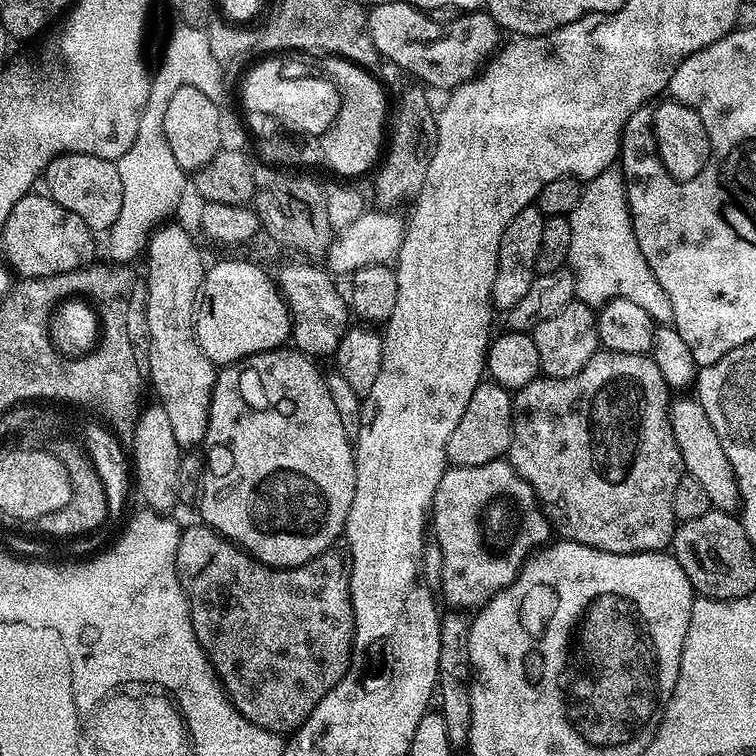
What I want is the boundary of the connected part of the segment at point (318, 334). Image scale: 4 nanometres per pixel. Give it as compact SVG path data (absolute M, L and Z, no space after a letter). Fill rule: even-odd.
M312 262L300 264L286 265L280 272L280 280L278 276L280 295L290 313L290 336L293 341L296 339L295 347L305 356L331 357L350 327L350 308L342 292L336 289L335 282L331 280L333 277L323 267L315 268Z

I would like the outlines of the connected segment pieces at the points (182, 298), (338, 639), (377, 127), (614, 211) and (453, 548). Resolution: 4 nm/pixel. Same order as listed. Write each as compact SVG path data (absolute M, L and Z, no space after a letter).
M165 223L157 227L148 237L146 260L148 256L148 293L146 294L146 326L148 327L148 357L150 358L150 374L147 379L156 391L159 407L166 410L170 417L170 426L174 430L174 438L181 449L188 450L193 446L203 445L206 426L210 416L212 391L216 385L217 365L202 354L196 341L196 305L200 288L204 284L206 263L200 257L200 248L192 241L192 236L180 224Z
M196 522L193 528L185 527L178 542L178 558L176 559L176 573L180 579L182 590L188 599L188 615L192 617L196 640L202 650L208 655L208 663L220 681L221 688L227 694L230 703L254 726L262 726L262 730L291 734L302 726L304 719L312 713L314 706L326 698L326 694L346 674L348 665L352 663L352 631L354 630L354 610L352 609L352 591L350 590L349 565L345 557L339 556L336 550L322 553L318 558L306 562L297 568L267 568L249 556L243 549L231 544L229 540L219 536L203 522Z
M325 56L319 64L319 71L336 88L340 103L334 122L325 130L323 136L319 137L324 155L323 163L332 167L340 176L360 176L368 171L371 173L382 156L382 141L386 136L386 121L390 116L390 100L384 97L383 86L372 77L373 73L369 69L361 68L359 64L344 60L340 56Z
M619 167L602 170L602 174L587 181L581 187L578 206L574 206L567 218L570 222L567 267L576 277L576 299L589 306L599 306L605 300L625 296L630 302L638 302L657 325L671 325L674 306L670 306L670 298L666 298L662 286L658 286L658 278L654 278L650 266L646 266L642 250L638 250L628 196L624 193L624 175Z
M501 458L482 466L445 468L432 499L430 528L433 533L436 531L436 544L440 547L441 558L444 559L442 598L453 609L476 610L497 596L503 588L509 588L519 576L530 553L549 543L550 521L544 515L535 490L512 469L507 459Z

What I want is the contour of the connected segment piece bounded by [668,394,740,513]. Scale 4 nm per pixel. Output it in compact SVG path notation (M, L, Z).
M688 394L671 401L668 406L668 421L674 434L674 442L678 442L678 454L684 463L684 472L694 482L699 482L706 498L710 498L712 508L717 512L735 513L740 508L740 491L734 468L730 466L730 458L726 458L726 450L722 450L710 418L706 418L706 410L702 410L700 401Z

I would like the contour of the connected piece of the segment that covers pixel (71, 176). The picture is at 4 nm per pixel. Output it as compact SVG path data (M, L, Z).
M65 152L48 163L42 173L42 184L48 187L45 188L47 195L58 202L58 206L70 210L70 214L78 214L96 234L107 233L122 210L122 174L118 174L115 160Z

